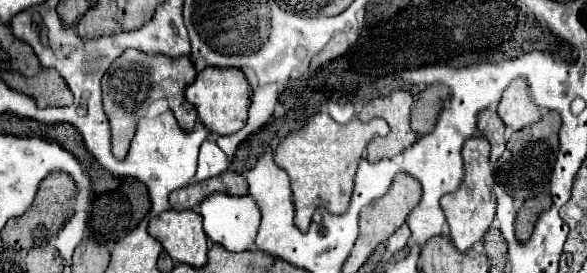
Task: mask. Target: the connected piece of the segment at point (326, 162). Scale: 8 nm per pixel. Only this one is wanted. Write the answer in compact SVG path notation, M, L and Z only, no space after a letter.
M315 113L311 115L305 125L289 133L279 147L275 149L275 163L287 171L291 179L291 193L293 193L293 205L295 205L295 225L307 233L311 217L317 207L325 205L329 213L339 215L345 213L349 207L349 199L353 193L353 175L357 169L359 159L363 157L363 151L367 143L373 137L387 135L389 125L383 119L371 119L369 123L363 123L359 119L353 119L347 125L341 125L329 117L329 113Z

